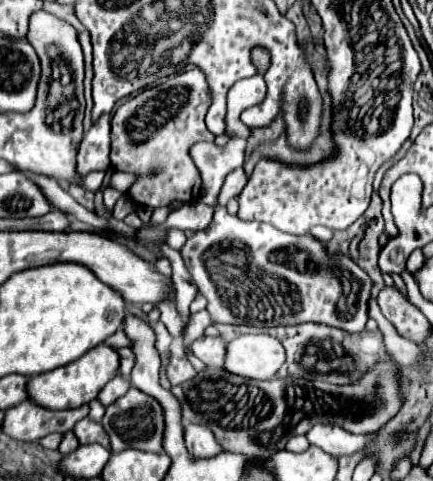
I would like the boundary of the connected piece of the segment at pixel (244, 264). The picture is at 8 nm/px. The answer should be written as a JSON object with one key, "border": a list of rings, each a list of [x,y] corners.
{"border":[[[229,139],[229,143],[225,147],[217,147],[215,143],[197,143],[191,147],[191,157],[197,165],[197,169],[201,171],[203,195],[201,195],[201,201],[207,203],[209,207],[213,207],[213,219],[209,223],[207,229],[203,231],[197,231],[193,237],[187,239],[187,243],[181,247],[181,255],[183,255],[183,261],[193,277],[193,281],[197,283],[199,291],[205,295],[207,299],[207,311],[213,319],[213,323],[233,323],[233,325],[253,325],[253,327],[279,327],[279,325],[301,325],[301,323],[325,323],[329,327],[337,327],[337,329],[343,329],[343,331],[349,331],[349,333],[357,333],[357,331],[363,331],[365,329],[365,323],[367,323],[367,301],[369,301],[369,295],[371,295],[371,279],[367,277],[367,273],[345,253],[329,253],[329,249],[325,247],[325,243],[321,243],[319,239],[315,239],[313,235],[289,235],[289,233],[281,233],[277,231],[273,225],[267,225],[267,223],[247,223],[247,221],[241,221],[239,217],[233,217],[227,213],[225,207],[219,205],[219,191],[223,187],[223,181],[227,177],[227,173],[231,173],[233,169],[241,167],[243,161],[245,161],[245,139]]]}

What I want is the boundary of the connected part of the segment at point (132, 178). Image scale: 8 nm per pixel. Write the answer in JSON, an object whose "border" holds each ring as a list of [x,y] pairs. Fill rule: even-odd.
{"border":[[[115,171],[113,175],[111,175],[111,187],[115,187],[117,191],[121,191],[121,193],[127,193],[129,191],[129,185],[133,185],[137,181],[137,175],[133,175],[133,173],[119,173],[119,171]]]}

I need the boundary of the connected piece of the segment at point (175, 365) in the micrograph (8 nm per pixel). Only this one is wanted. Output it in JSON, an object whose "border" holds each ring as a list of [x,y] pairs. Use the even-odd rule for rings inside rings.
{"border":[[[171,355],[171,357],[169,357],[169,363],[167,363],[167,367],[165,367],[165,375],[167,375],[167,379],[169,379],[171,385],[181,385],[181,383],[193,379],[195,373],[197,373],[197,371],[195,371],[195,367],[189,363],[187,357],[175,357],[175,355]]]}

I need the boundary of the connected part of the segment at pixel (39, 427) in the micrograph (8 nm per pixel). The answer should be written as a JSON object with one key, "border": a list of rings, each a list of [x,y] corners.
{"border":[[[23,401],[5,411],[5,423],[1,423],[1,429],[11,439],[37,441],[49,433],[65,433],[73,429],[73,425],[87,417],[87,413],[89,405],[81,405],[77,409],[67,411],[49,411],[37,407],[31,401]]]}

